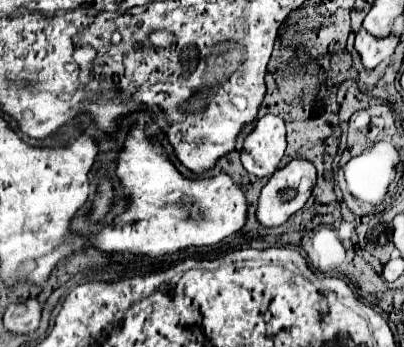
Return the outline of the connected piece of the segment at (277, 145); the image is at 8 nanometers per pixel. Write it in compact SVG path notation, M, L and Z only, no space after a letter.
M265 115L255 121L253 133L245 137L241 163L243 167L257 175L269 179L285 155L285 123L275 115Z

